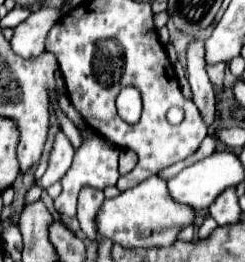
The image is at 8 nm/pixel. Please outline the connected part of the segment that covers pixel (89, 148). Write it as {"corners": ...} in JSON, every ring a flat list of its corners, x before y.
{"corners":[[79,128,79,132,81,132,83,142,81,142,81,146,75,152,71,168,67,170,67,174,61,180,63,192,53,200,55,210,61,216,75,216,77,196,79,196,79,192,81,192,83,186,91,186,95,190,105,190,109,186,115,186,117,180,119,180,119,152,121,152,119,146,115,146,113,142,109,142,105,136,99,136,91,128]]}

